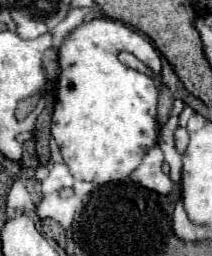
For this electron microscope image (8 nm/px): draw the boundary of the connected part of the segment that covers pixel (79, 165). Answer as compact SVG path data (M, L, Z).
M95 18L91 22L85 22L81 26L77 26L65 40L63 44L59 46L59 78L57 78L57 84L55 84L55 108L53 108L53 116L51 116L51 136L55 138L61 154L63 154L63 160L65 164L69 166L71 174L79 180L89 180L89 182L95 182L95 184L109 184L109 182L121 182L121 180L127 180L129 174L139 166L139 162L143 160L143 156L147 154L149 148L153 148L157 144L157 98L159 98L159 92L155 88L155 80L151 80L149 76L137 72L137 70L131 70L127 68L125 64L119 62L117 54L121 52L119 44L117 42L151 42L147 38L143 38L139 32L127 28L123 22L117 22L117 20L109 20L109 18Z

